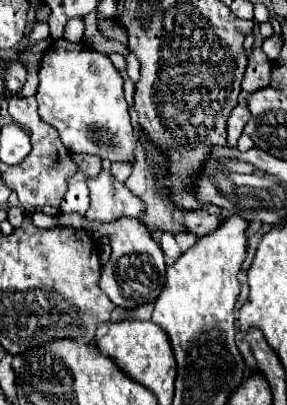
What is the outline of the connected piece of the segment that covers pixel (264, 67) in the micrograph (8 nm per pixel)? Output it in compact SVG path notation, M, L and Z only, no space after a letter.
M255 48L249 56L249 66L243 78L243 90L251 94L269 86L269 74L271 74L271 60L261 48Z

